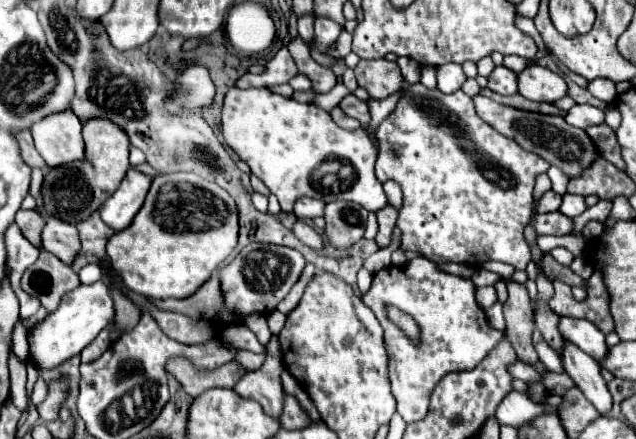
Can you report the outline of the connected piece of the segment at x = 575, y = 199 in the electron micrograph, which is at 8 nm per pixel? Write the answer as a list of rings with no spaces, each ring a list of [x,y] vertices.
[[[565,193],[563,203],[561,203],[561,207],[559,207],[559,211],[565,213],[567,217],[577,217],[577,215],[581,215],[585,209],[587,209],[585,197],[583,197],[583,195],[569,195],[569,193]]]

